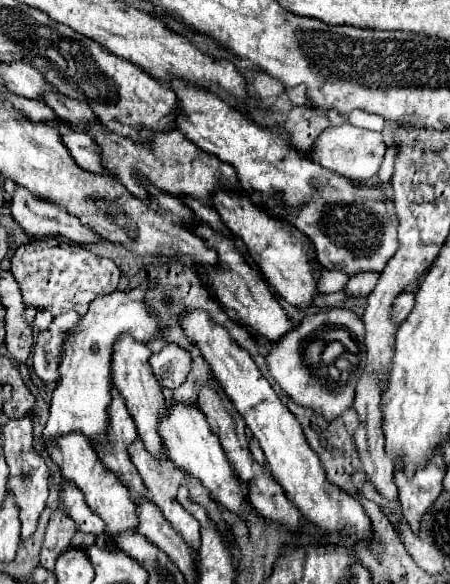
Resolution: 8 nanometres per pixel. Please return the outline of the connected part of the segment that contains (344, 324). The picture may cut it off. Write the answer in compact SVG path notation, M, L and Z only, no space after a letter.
M327 308L316 314L305 317L290 332L287 332L281 342L273 342L273 346L269 348L265 362L267 368L271 372L271 376L277 380L277 384L287 392L287 396L299 404L305 406L317 414L321 414L327 420L335 420L339 418L351 404L353 404L353 396L355 396L355 380L347 380L349 384L345 384L343 388L323 388L319 384L317 378L311 378L311 372L303 366L303 341L311 337L311 335L325 326L341 327L355 335L359 346L363 346L363 336L365 336L365 328L363 322L359 320L359 316L354 312L342 308Z

